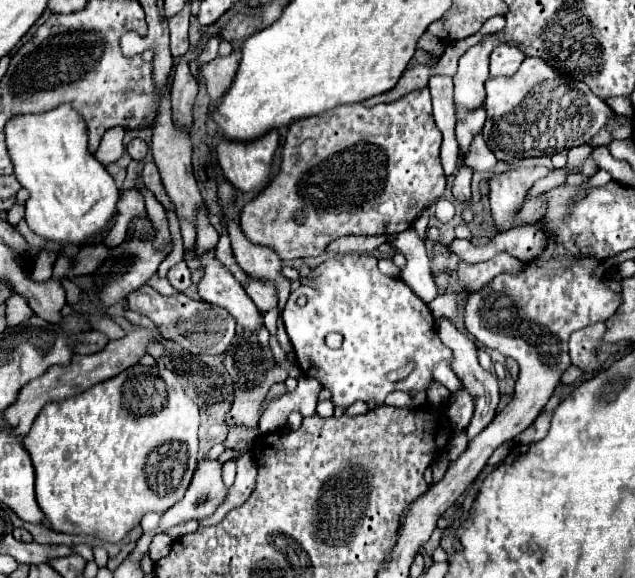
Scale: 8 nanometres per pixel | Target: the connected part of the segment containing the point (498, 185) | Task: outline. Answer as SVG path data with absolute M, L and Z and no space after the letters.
M519 166L503 174L495 174L489 180L493 224L501 232L515 226L517 212L523 206L529 188L547 172L549 170L543 166Z

